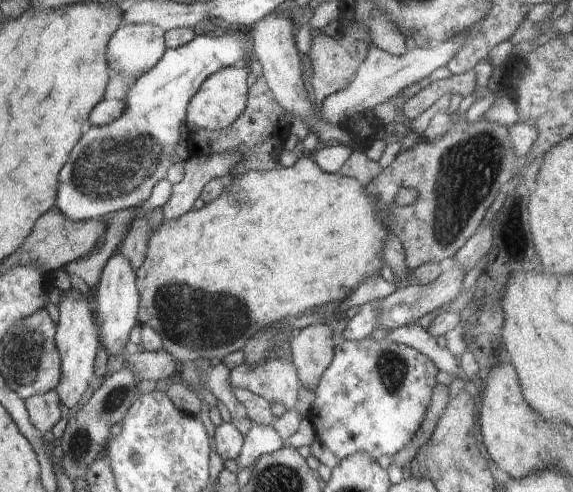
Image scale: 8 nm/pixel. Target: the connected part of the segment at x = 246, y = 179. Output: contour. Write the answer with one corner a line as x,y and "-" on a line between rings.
312,155
298,158
291,167
278,166
271,171
248,171
236,174
226,180
225,191
212,203
205,204
202,209
184,213
179,219
166,224
156,231
149,240
146,258
140,268
135,271
136,288
140,297
137,319
139,325
150,327
160,335
163,349
171,354
179,364
198,360
210,361
222,359
228,354
242,350
244,345
256,334
264,331
267,326
276,322
296,318
312,313
327,304
338,304
348,296
352,296
360,285
371,279
383,265
383,248
387,237
387,225
381,221
381,211
377,201
365,192
356,179
349,176
330,174
323,171
312,159

